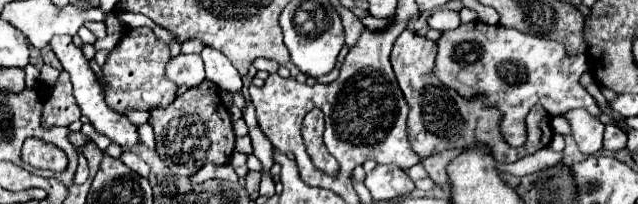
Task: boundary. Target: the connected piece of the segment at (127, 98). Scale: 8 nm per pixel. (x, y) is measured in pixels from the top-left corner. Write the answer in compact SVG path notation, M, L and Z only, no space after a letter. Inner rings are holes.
M127 28L117 48L109 52L101 66L101 88L109 108L127 114L127 110L153 110L165 108L175 100L177 86L165 78L165 64L169 60L169 48L155 38L151 28Z

